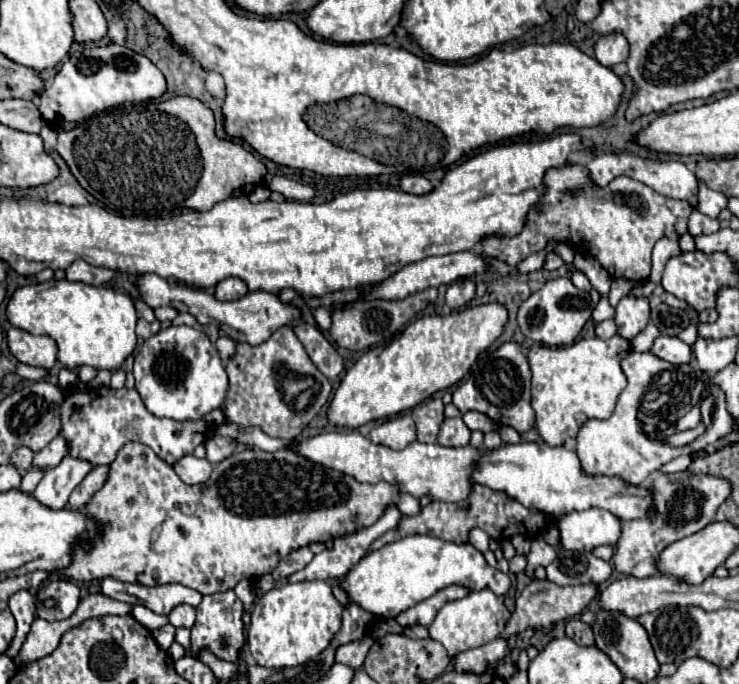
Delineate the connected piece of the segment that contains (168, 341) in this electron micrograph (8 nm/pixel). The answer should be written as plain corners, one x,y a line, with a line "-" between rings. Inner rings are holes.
179,325
161,329
157,335
145,339
133,363
135,389
143,399
143,405
155,417
167,417
175,421
195,421
213,409
223,407
227,395
227,373
219,359
217,349
201,329
-
159,365
183,365
175,377
165,379
159,375

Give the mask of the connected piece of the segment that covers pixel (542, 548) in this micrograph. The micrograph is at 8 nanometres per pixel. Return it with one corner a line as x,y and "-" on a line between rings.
541,535
535,537
535,539
531,541
531,551
527,553
525,575
527,575
529,579
533,579
533,571
535,571
537,567
541,567
541,565
547,567
555,557
557,557
557,551
555,551
551,545
547,545

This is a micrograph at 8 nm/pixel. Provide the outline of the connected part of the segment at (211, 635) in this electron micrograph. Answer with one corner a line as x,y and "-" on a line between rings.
233,591
205,595
197,607
197,623
191,629
193,655
199,653
199,649
207,647
207,649
211,649
211,653
215,653
217,657
221,657
225,661
231,661
231,663
237,661
241,657
241,647
245,643
241,615
243,615
243,603
237,599
237,595

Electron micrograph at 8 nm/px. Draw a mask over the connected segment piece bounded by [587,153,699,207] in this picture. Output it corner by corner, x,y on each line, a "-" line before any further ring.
619,153
619,155
599,155
599,157
589,161
587,169
591,173
591,179
597,185
607,185
611,179
615,179
619,175
627,175
631,179
637,179
637,181
649,185
651,189
655,189
657,193
661,193
665,197
687,201
693,207
697,207
697,189
699,189
697,177
681,161
655,161
655,159
641,159
637,155

